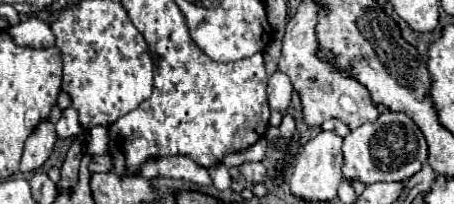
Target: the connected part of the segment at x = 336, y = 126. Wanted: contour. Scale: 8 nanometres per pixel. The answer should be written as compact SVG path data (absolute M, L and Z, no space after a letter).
M329 119L321 125L322 130L335 132L344 138L350 133L350 129L338 119Z

